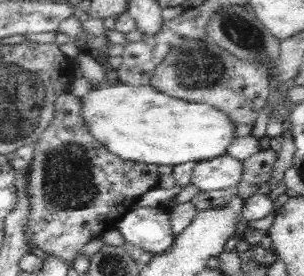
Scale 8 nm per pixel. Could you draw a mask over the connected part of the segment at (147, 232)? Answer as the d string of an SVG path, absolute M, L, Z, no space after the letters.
M136 206L115 225L127 243L153 255L163 256L173 250L176 236L171 229L170 214L161 206Z

